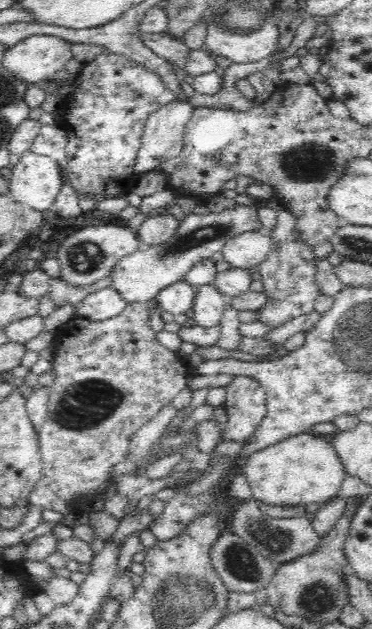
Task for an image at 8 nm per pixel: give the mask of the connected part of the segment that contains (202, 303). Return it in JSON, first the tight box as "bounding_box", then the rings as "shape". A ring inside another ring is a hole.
{"bounding_box":[192,284,227,328],"shape":[[[208,284],[198,287],[192,306],[197,325],[213,328],[220,324],[226,302],[227,299],[217,287]]]}

